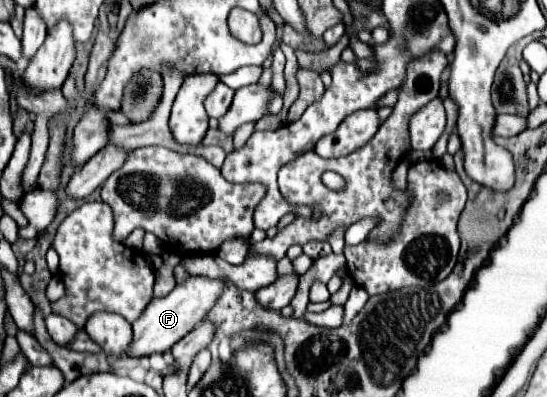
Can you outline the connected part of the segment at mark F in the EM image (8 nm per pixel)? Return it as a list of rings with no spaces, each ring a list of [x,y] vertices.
[[[187,278],[183,284],[177,284],[165,298],[153,298],[143,314],[133,322],[133,340],[131,346],[123,352],[125,358],[143,358],[151,354],[167,352],[175,342],[179,342],[187,332],[191,332],[209,312],[213,302],[221,296],[225,282],[211,278]]]

